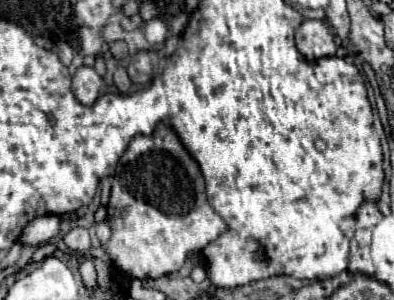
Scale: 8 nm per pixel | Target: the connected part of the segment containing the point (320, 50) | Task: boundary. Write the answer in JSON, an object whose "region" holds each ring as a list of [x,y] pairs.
{"region":[[[321,19],[303,21],[295,33],[295,43],[297,43],[297,49],[307,59],[319,59],[319,57],[337,53],[335,35],[329,31],[327,23]]]}

